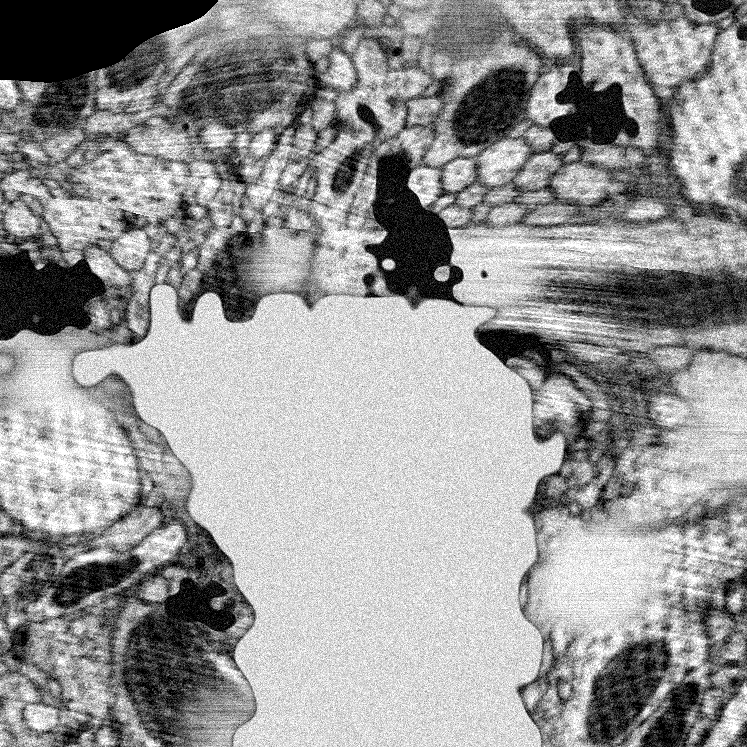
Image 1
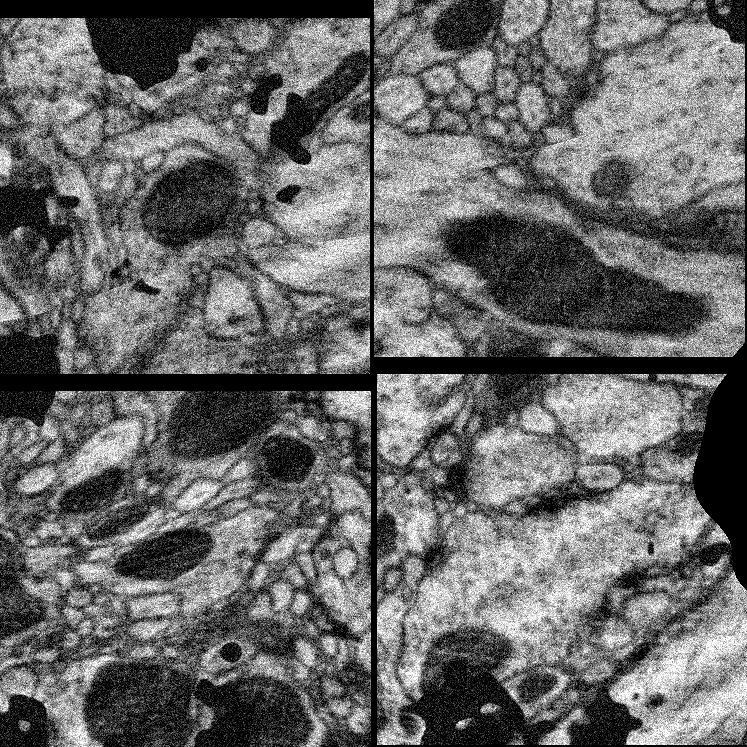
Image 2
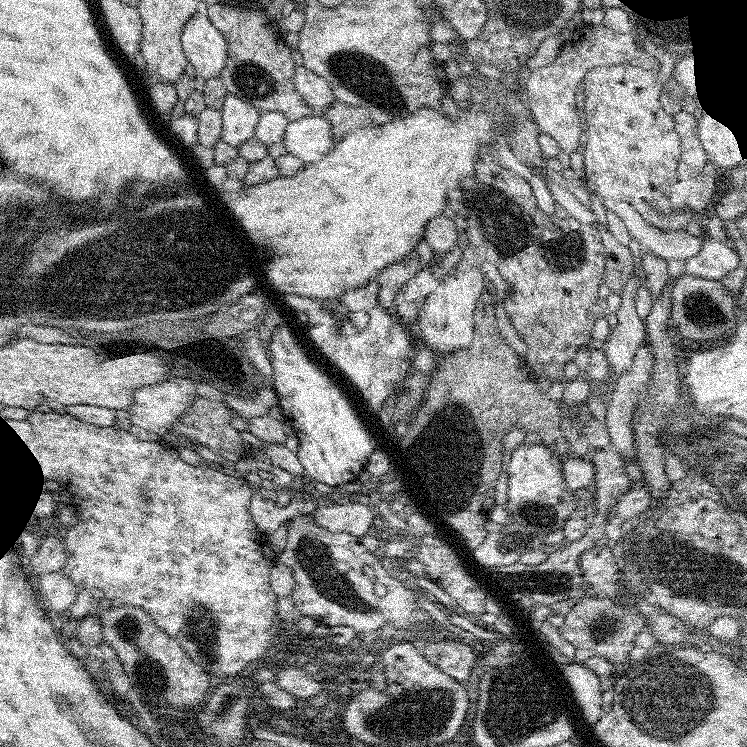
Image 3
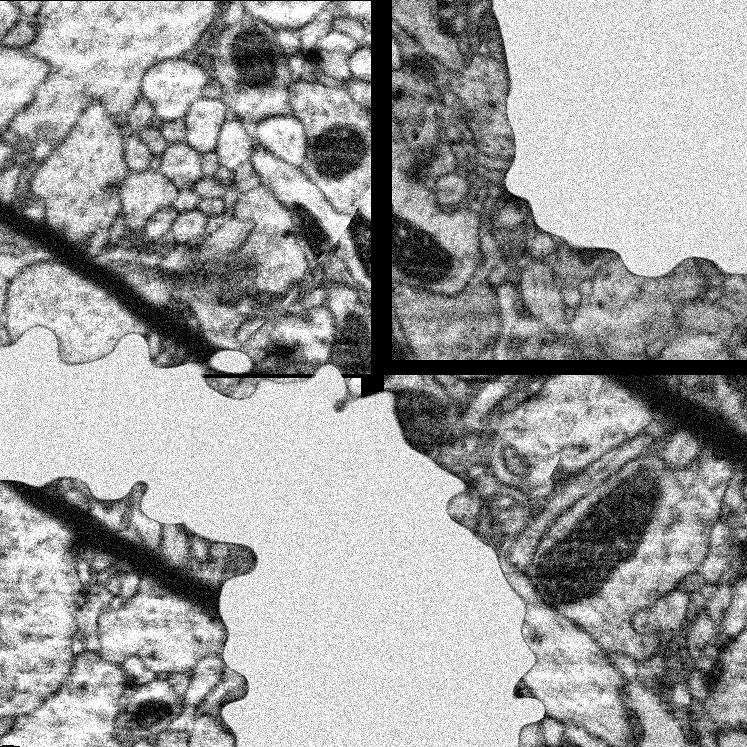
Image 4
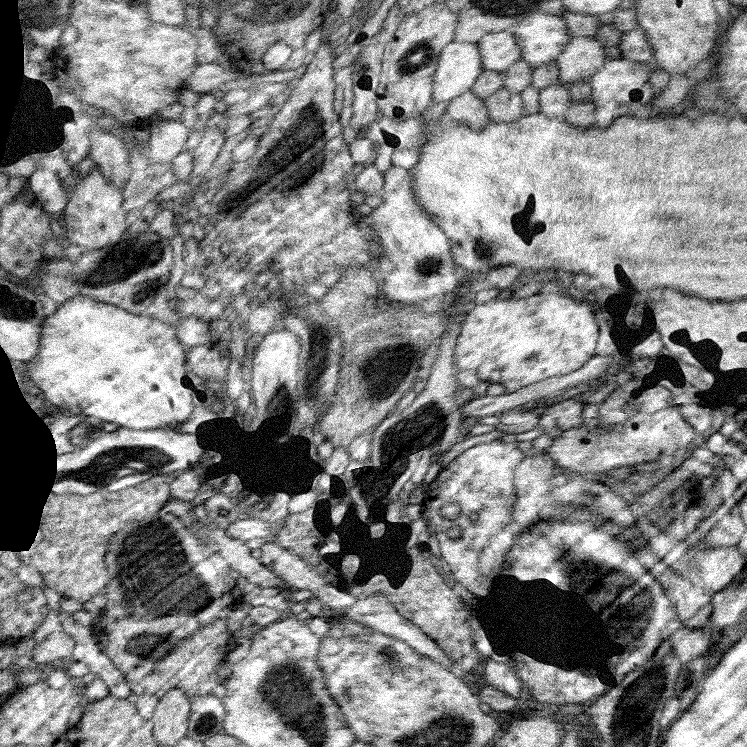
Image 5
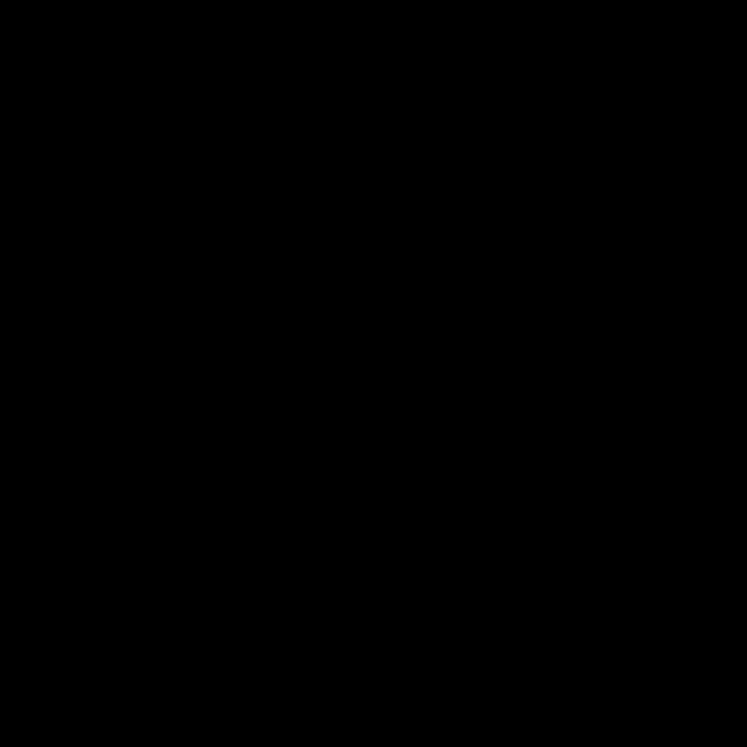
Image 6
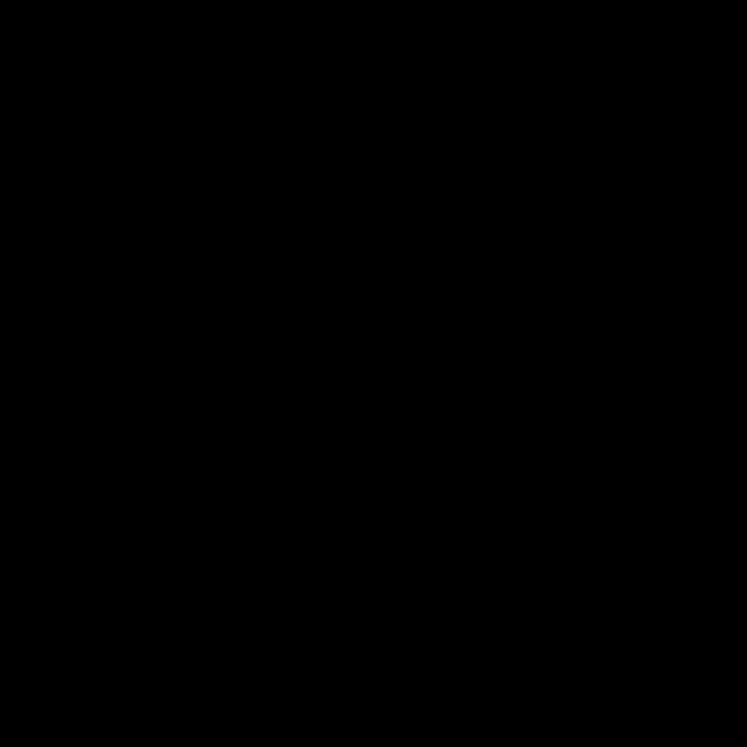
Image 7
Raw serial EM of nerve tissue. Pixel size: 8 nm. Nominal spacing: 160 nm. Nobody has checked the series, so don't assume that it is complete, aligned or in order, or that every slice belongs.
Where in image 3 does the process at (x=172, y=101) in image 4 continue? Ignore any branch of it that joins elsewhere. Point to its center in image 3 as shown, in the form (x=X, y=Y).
(x=203, y=44)

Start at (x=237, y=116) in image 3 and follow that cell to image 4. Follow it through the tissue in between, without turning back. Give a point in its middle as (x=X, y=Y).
(x=206, y=120)

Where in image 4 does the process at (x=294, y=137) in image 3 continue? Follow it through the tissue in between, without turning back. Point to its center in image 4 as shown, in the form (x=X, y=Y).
(x=283, y=136)

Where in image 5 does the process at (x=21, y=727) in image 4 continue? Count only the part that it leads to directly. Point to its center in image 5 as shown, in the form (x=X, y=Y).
(x=269, y=703)

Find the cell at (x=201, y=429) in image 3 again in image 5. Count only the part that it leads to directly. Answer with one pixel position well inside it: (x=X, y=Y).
(x=658, y=429)

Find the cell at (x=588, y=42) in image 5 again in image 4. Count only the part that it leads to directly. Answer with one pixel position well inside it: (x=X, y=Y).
(x=182, y=164)

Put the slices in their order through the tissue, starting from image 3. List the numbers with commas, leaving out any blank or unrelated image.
3, 2, 1, 5, 4

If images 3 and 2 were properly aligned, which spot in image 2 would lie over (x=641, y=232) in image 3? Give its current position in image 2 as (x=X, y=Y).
(x=83, y=168)

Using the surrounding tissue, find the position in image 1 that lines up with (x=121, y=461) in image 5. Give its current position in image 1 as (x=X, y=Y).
(x=86, y=584)

